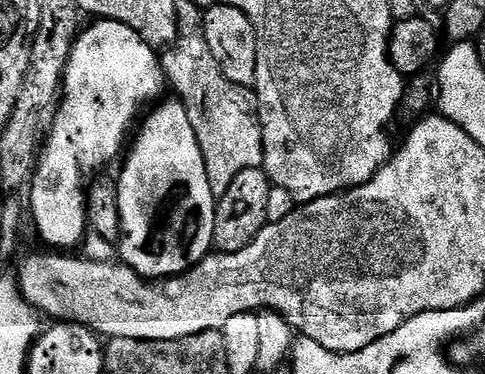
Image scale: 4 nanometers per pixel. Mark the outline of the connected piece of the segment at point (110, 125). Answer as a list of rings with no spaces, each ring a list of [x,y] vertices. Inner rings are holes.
[[[103,19],[92,23],[88,30],[77,36],[72,42],[69,61],[65,65],[62,84],[62,96],[59,98],[55,117],[42,141],[38,153],[35,170],[30,178],[32,194],[26,201],[30,206],[30,217],[45,241],[45,246],[56,251],[72,251],[81,244],[89,228],[86,200],[86,184],[84,185],[84,169],[100,169],[108,165],[124,149],[124,140],[136,121],[143,105],[148,105],[163,89],[166,89],[164,66],[157,50],[151,49],[126,23],[106,21]]]

